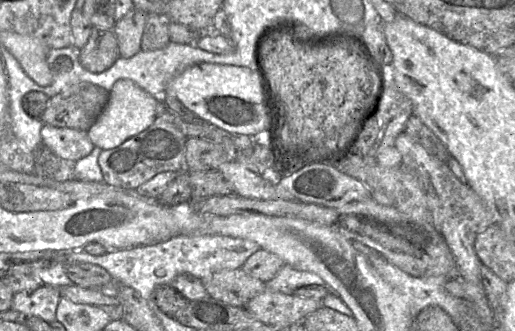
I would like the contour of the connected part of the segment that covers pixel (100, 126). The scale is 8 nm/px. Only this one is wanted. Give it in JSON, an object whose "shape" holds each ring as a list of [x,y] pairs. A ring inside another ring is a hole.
{"shape":[[[120,79],[109,91],[108,103],[97,121],[87,131],[87,136],[95,147],[103,150],[116,148],[127,139],[147,129],[159,115],[162,104],[132,80]]]}

